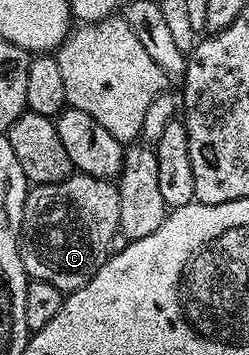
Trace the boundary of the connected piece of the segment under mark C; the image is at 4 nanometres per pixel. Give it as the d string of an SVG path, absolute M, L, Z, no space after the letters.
M75 172L64 181L35 185L27 192L22 216L22 229L18 233L18 250L27 278L61 289L69 295L74 290L84 287L96 271L110 256L108 242L118 231L120 219L120 195L113 180L104 177L89 177L86 173Z

